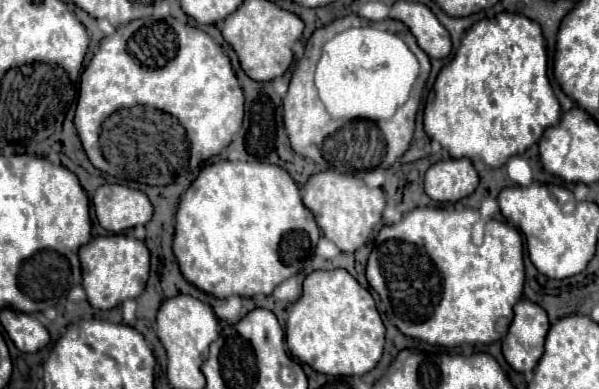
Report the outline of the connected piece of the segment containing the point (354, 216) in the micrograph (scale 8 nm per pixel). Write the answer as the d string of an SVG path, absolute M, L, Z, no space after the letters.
M321 171L311 175L301 193L305 207L313 211L317 225L323 229L323 235L331 239L343 253L353 253L367 243L373 227L381 221L385 207L383 189L369 187L363 179L335 171Z

